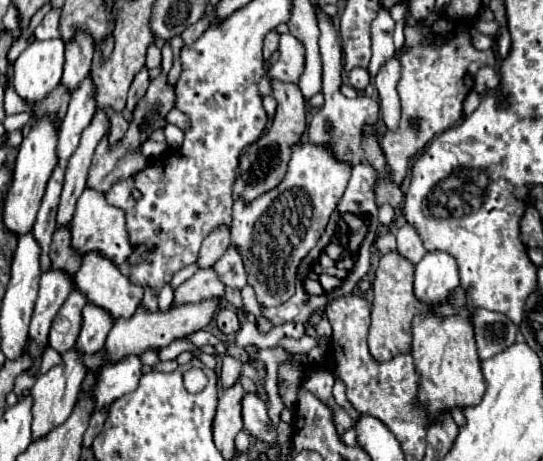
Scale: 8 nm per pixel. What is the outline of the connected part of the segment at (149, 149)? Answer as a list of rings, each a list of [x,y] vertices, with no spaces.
[[[148,140],[140,147],[140,153],[144,154],[147,158],[150,156],[151,158],[159,158],[168,150],[168,148],[169,147],[165,142],[160,143]]]

